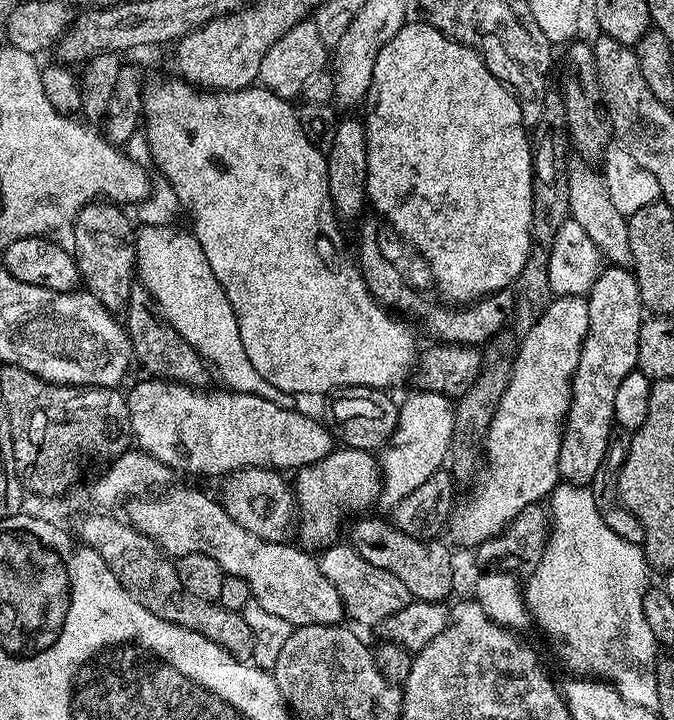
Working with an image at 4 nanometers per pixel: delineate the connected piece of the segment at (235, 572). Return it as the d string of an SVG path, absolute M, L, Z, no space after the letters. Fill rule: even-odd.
M176 492L165 500L140 498L127 505L126 519L133 528L146 534L169 557L186 554L207 554L229 576L242 578L252 591L252 599L286 618L294 626L302 624L339 624L345 619L344 603L334 586L322 574L319 559L311 551L292 542L263 540L250 534L230 514L226 514L219 499L202 492Z

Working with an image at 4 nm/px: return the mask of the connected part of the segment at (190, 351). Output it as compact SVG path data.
M140 282L133 283L130 290L127 309L123 313L122 323L127 331L128 340L132 344L132 355L137 365L145 368L147 375L161 380L173 380L191 388L207 389L213 373L205 359L196 352L194 346L183 338L157 311L157 302L150 290Z

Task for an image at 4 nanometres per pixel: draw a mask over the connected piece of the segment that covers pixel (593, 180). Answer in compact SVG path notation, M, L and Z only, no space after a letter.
M572 158L568 161L568 181L570 182L570 210L571 220L578 222L586 234L590 234L590 242L598 246L601 257L612 266L628 266L632 263L630 254L630 230L628 217L618 214L614 202L610 202L610 190L606 190L604 177L596 172L587 160Z

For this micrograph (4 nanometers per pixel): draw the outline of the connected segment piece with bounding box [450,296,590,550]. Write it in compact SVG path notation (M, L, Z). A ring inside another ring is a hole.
M556 296L542 318L538 318L538 322L534 322L534 326L523 333L524 345L521 348L519 345L515 351L512 377L506 386L506 394L502 394L502 402L498 402L498 410L494 410L488 437L484 439L482 475L471 485L473 488L468 500L461 499L452 510L450 533L458 543L465 544L468 550L498 535L515 516L526 510L526 506L540 504L543 496L544 499L551 497L557 487L561 479L558 458L568 408L572 404L572 375L576 373L580 347L588 333L589 322L588 301L585 297Z

